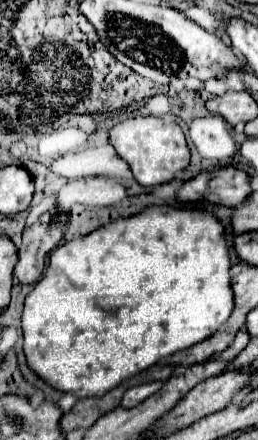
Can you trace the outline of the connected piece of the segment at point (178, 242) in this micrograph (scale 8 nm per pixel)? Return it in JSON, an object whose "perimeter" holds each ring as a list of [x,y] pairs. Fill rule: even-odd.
{"perimeter":[[[150,205],[142,213],[132,217],[118,217],[116,221],[98,227],[86,237],[76,237],[50,253],[50,265],[44,277],[36,283],[36,287],[28,293],[22,313],[22,331],[24,331],[24,353],[30,369],[34,369],[44,381],[48,381],[54,389],[74,391],[78,397],[96,397],[102,395],[132,375],[148,369],[150,365],[162,361],[164,357],[186,349],[220,329],[234,309],[234,291],[230,287],[230,247],[226,243],[226,231],[220,219],[214,213],[196,209],[196,207],[172,207],[172,205]]]}

